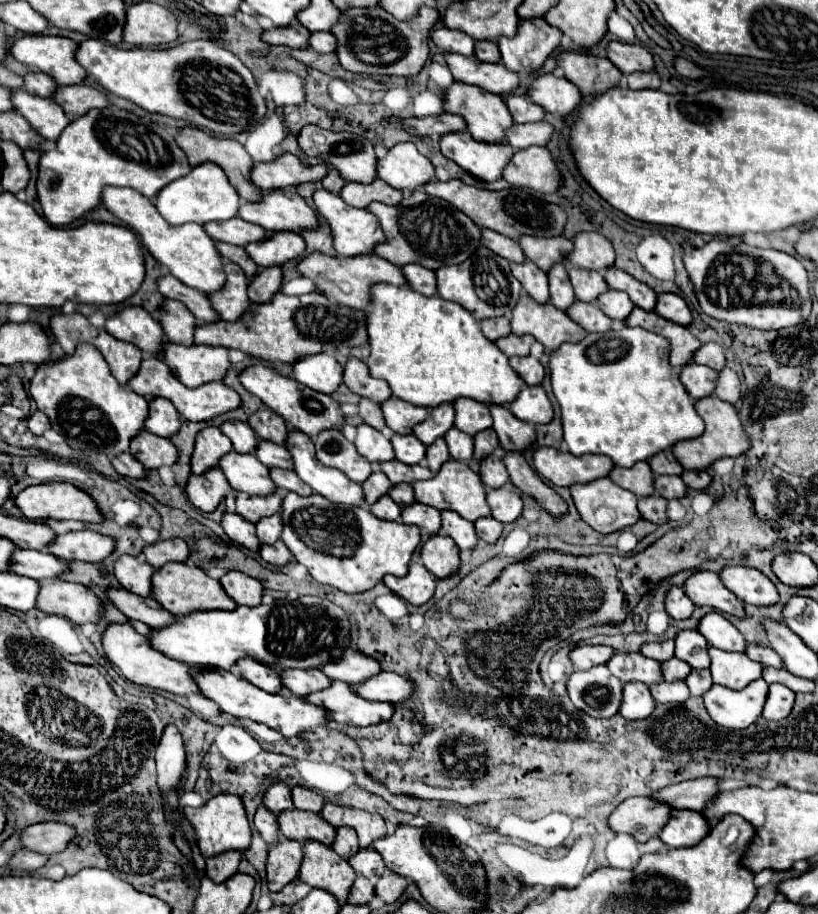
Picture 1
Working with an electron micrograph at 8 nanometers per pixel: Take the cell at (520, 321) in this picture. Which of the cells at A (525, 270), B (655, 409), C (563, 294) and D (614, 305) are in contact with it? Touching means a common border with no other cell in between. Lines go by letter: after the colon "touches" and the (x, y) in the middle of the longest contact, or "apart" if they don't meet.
A: touches (535, 300)
B: touches (570, 342)
C: touches (556, 307)
D: apart

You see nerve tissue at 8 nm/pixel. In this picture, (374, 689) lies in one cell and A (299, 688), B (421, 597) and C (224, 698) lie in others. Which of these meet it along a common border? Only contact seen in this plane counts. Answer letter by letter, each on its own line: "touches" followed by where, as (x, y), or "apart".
A: apart
B: apart
C: apart

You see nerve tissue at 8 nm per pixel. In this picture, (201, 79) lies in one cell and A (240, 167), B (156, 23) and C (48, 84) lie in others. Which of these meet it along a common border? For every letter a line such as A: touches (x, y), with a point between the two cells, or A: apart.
A: touches (210, 132)
B: touches (150, 47)
C: apart

